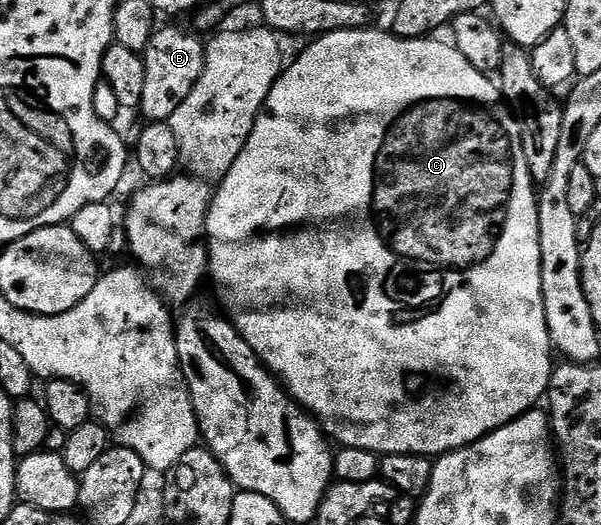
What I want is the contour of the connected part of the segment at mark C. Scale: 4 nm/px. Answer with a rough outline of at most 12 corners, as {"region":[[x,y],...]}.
{"region":[[366,27],[278,76],[211,280],[335,444],[537,408],[491,76]]}

